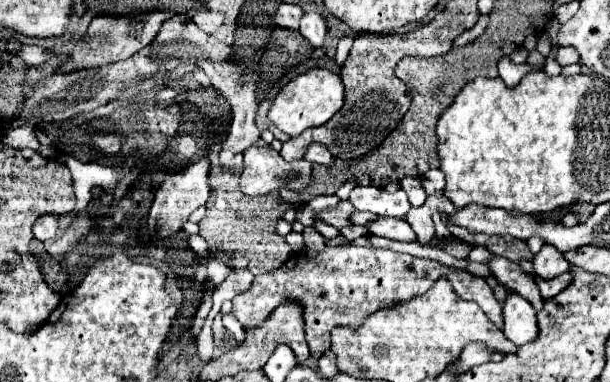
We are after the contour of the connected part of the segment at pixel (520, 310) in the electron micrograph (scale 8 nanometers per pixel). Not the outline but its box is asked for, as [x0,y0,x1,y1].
[502,293,538,345]

